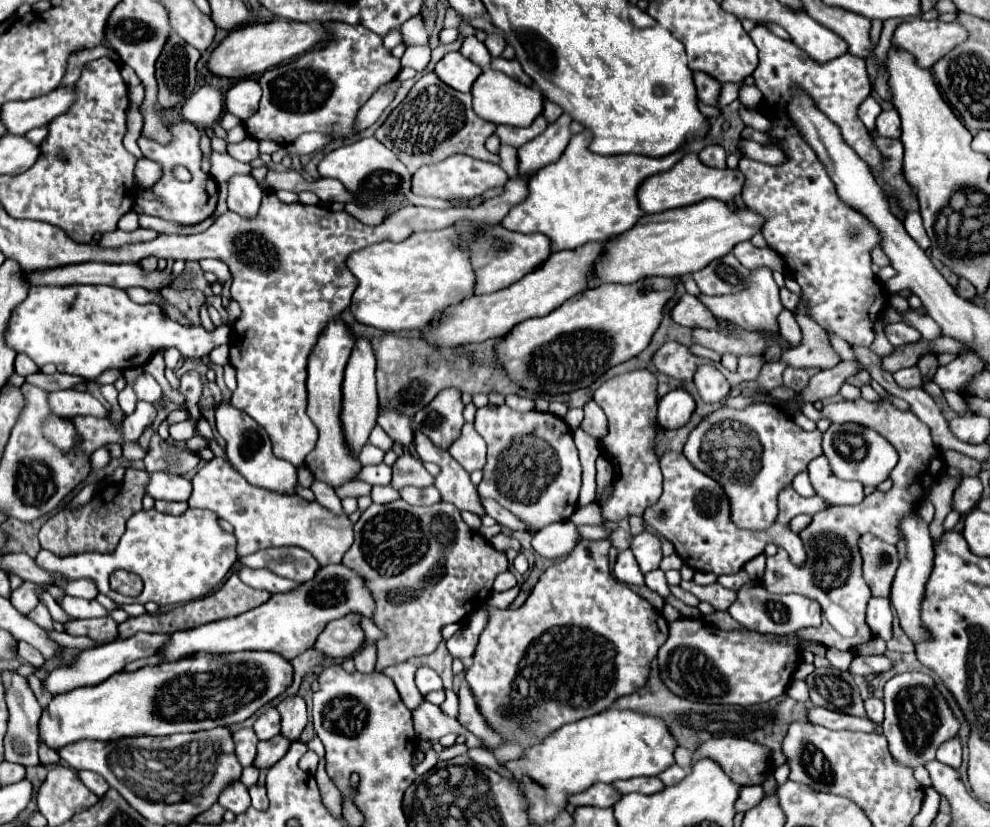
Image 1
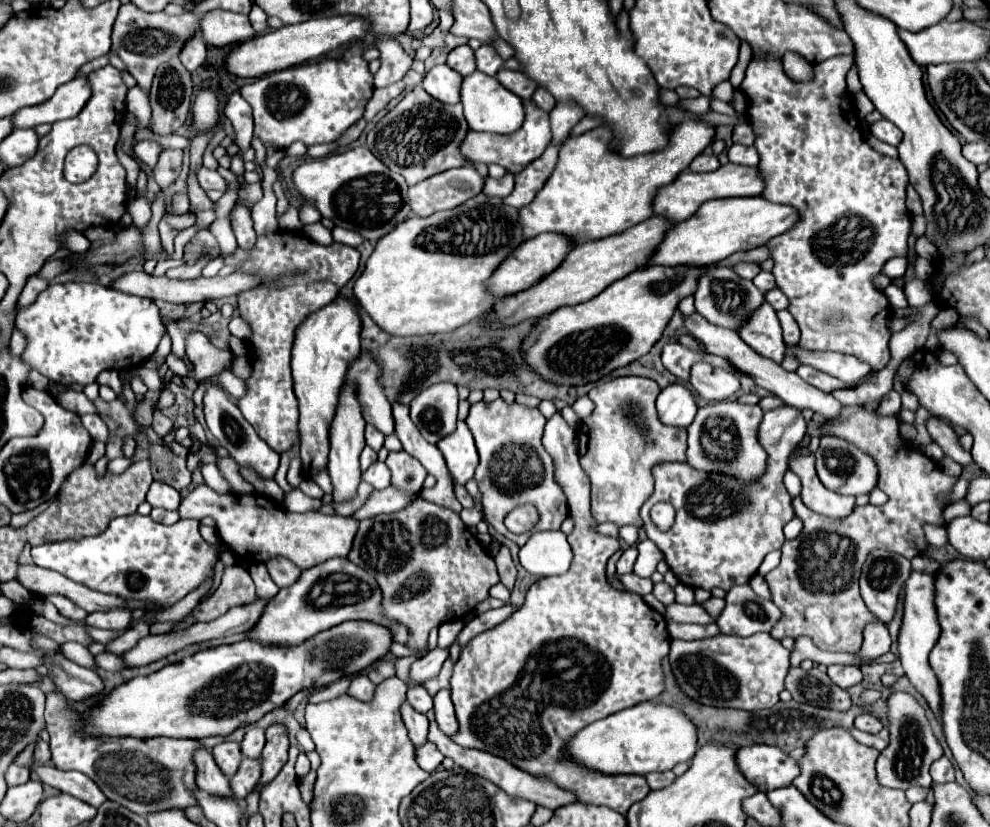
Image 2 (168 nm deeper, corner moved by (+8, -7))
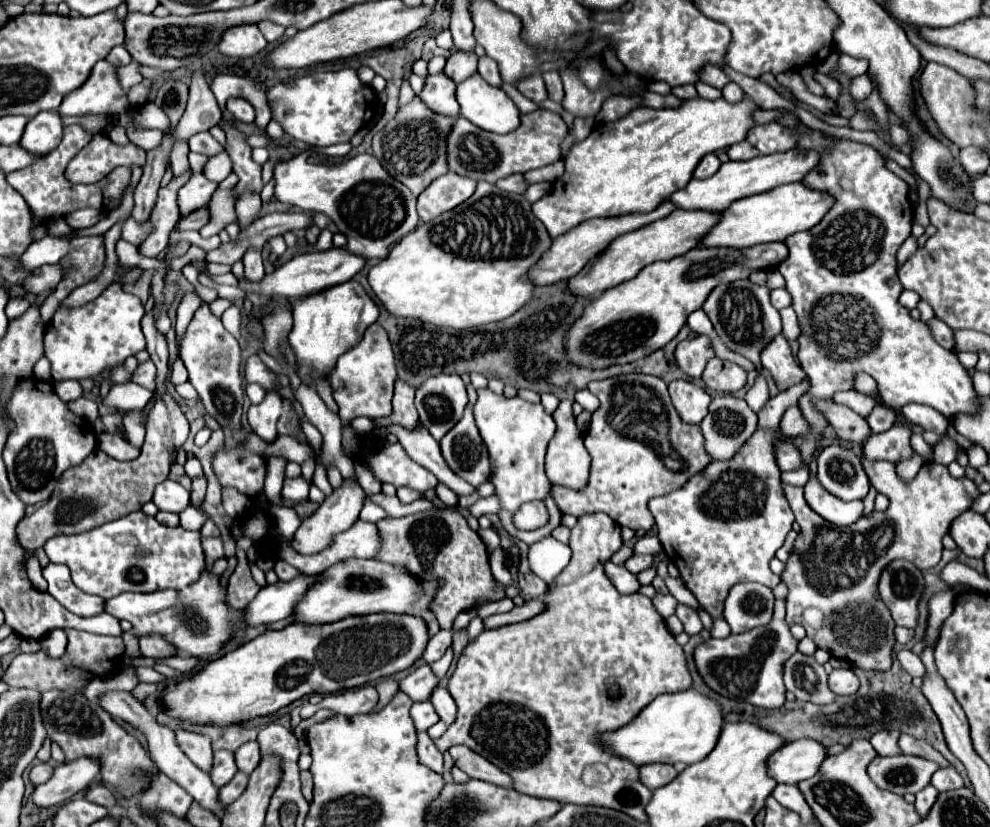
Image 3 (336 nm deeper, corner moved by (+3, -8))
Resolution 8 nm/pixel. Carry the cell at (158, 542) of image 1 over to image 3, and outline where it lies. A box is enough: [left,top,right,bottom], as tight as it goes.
[44,510,204,600]

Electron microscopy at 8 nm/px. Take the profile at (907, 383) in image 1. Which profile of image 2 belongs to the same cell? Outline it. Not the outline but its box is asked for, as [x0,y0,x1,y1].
[877,389,901,415]

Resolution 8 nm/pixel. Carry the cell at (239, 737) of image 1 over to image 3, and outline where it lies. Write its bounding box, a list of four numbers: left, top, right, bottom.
[210,750,238,788]

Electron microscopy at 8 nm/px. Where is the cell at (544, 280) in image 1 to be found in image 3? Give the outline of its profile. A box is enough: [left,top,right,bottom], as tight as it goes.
[570,208,722,296]

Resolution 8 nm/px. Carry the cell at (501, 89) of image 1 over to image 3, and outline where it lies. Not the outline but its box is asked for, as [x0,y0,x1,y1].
[456,74,520,134]

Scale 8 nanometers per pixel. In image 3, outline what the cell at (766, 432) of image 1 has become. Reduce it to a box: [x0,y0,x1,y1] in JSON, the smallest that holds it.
[700,394,758,460]

